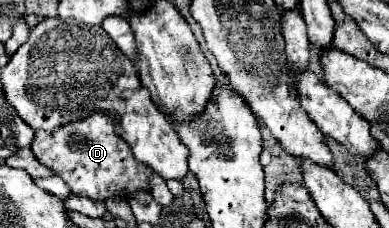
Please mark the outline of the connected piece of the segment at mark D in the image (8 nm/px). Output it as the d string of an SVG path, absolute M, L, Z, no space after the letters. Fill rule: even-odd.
M98 112L88 118L76 120L74 128L70 128L70 124L66 124L62 128L56 128L54 132L36 132L32 152L42 164L50 166L70 186L70 190L76 196L84 196L90 200L108 200L112 196L132 196L138 190L150 192L150 178L154 176L154 170L150 170L144 164L138 164L134 160L130 144L126 144L126 140L120 138L114 128L116 128L114 118Z

